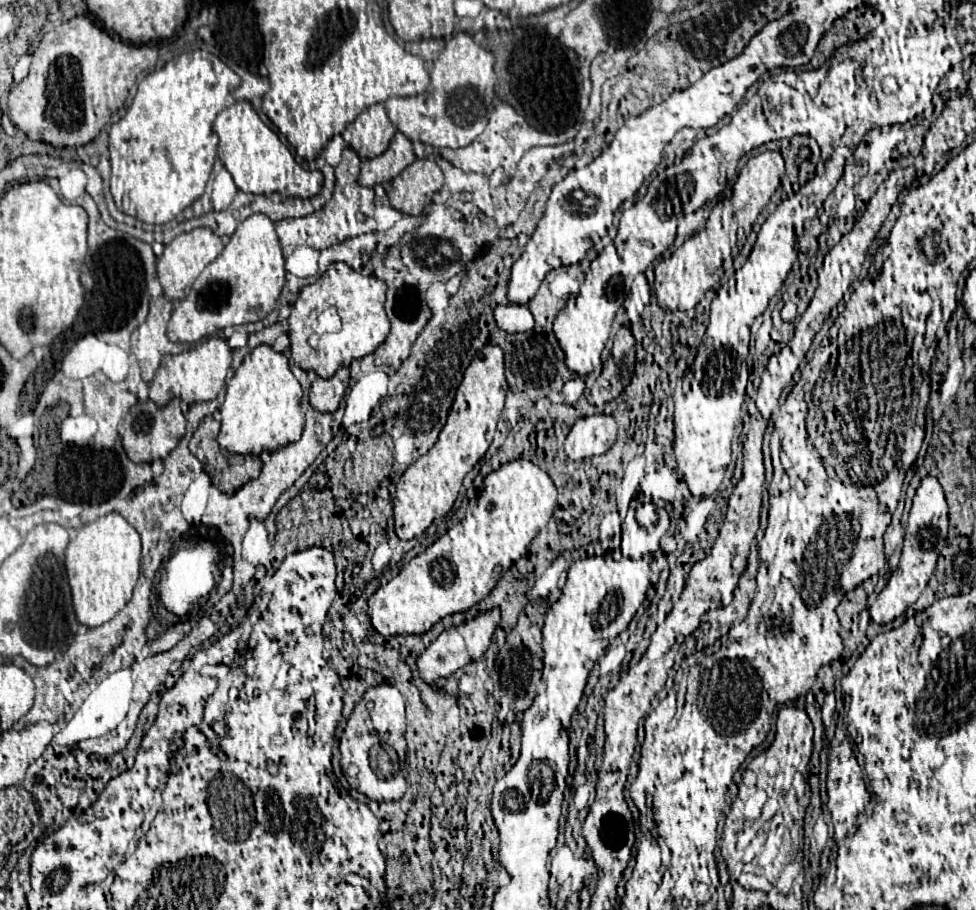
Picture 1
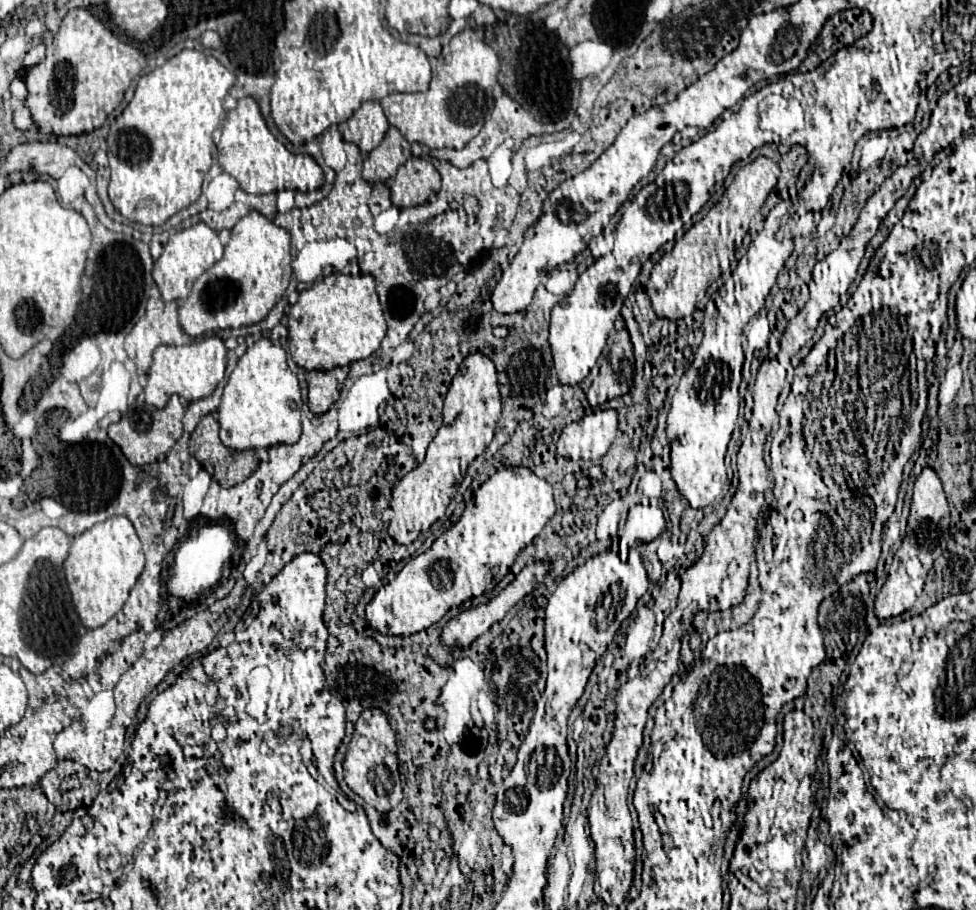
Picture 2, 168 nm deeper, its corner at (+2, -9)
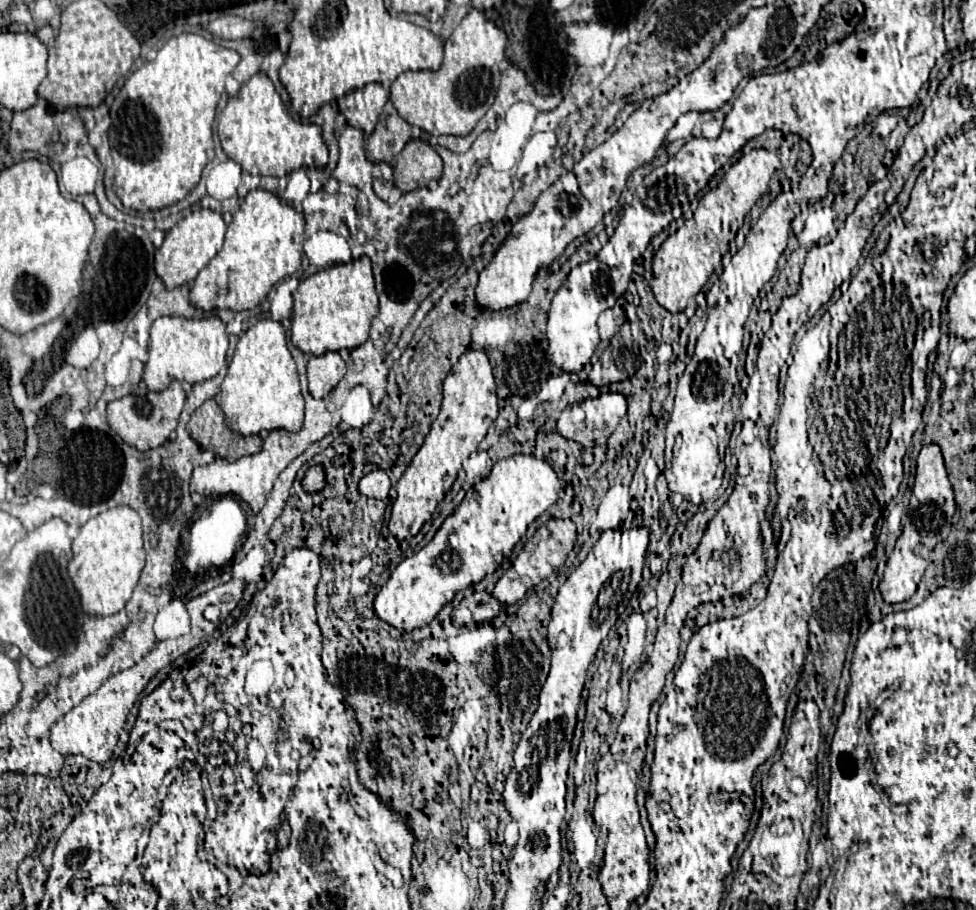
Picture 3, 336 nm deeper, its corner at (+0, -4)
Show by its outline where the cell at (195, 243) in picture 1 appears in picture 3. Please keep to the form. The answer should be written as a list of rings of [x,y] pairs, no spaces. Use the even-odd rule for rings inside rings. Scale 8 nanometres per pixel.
[[[196,209],[190,215],[182,217],[170,231],[166,231],[164,243],[156,251],[156,261],[154,261],[156,274],[164,281],[166,289],[174,289],[194,281],[196,275],[222,249],[224,233],[226,233],[226,223],[222,219],[222,213],[210,209]]]

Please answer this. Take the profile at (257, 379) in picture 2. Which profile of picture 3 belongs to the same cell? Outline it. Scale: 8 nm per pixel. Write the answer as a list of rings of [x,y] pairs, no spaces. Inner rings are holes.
[[[260,319],[240,335],[222,383],[220,407],[226,415],[228,427],[240,435],[258,435],[264,429],[298,431],[302,427],[304,399],[300,393],[296,363],[286,347],[286,333],[280,321]]]

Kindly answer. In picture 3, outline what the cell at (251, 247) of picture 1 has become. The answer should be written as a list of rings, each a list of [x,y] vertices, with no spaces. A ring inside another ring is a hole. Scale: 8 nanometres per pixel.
[[[250,191],[228,225],[224,247],[198,273],[194,285],[190,287],[190,301],[202,311],[244,311],[256,307],[268,297],[270,289],[278,281],[300,269],[304,253],[302,243],[304,215],[270,191]]]

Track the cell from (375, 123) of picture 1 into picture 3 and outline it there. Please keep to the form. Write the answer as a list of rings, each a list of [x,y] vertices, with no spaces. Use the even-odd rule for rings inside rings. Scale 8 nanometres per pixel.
[[[372,83],[348,93],[342,99],[340,107],[348,125],[362,129],[364,135],[370,137],[386,101],[388,101],[388,91],[380,83]]]

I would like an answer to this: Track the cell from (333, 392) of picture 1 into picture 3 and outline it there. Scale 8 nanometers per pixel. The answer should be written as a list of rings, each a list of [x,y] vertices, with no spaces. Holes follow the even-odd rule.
[[[338,351],[310,357],[308,361],[308,383],[314,399],[326,397],[346,373],[346,363]]]

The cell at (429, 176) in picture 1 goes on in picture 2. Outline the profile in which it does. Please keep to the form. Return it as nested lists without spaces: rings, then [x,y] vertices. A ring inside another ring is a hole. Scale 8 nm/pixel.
[[[408,158],[406,164],[402,164],[398,168],[398,174],[394,176],[392,184],[390,184],[390,200],[396,208],[414,208],[414,206],[422,206],[428,202],[430,194],[436,194],[440,190],[440,174],[438,170],[424,158]]]

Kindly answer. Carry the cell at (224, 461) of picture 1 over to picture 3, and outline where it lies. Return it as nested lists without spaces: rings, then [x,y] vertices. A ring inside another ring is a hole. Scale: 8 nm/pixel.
[[[214,399],[206,401],[192,413],[188,421],[188,433],[198,445],[212,449],[218,457],[228,461],[236,461],[262,449],[262,439],[258,435],[244,437],[226,425],[224,413]]]

